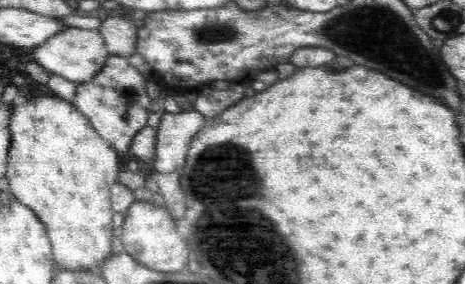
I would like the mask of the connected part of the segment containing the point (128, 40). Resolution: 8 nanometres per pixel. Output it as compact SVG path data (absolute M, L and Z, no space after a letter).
M108 16L99 31L111 55L129 57L136 53L138 27L126 18Z

